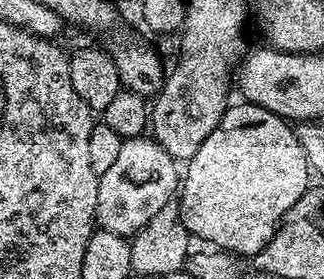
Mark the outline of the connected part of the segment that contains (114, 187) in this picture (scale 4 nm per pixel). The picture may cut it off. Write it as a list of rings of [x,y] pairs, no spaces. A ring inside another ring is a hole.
[[[147,134],[124,140],[113,166],[109,166],[109,170],[99,177],[95,211],[98,227],[102,231],[130,238],[141,231],[149,218],[169,203],[180,188],[180,165],[156,140]]]

